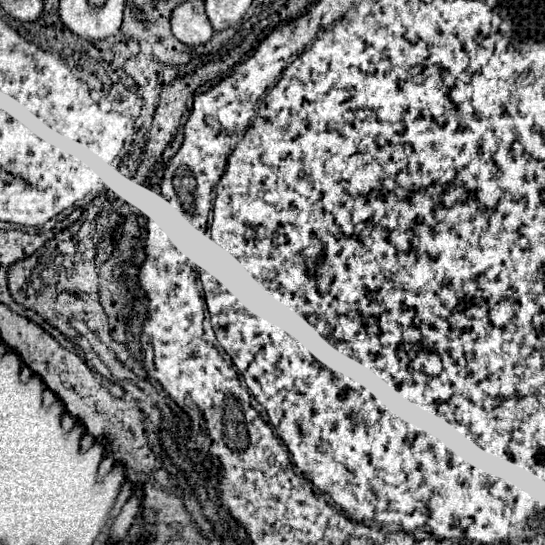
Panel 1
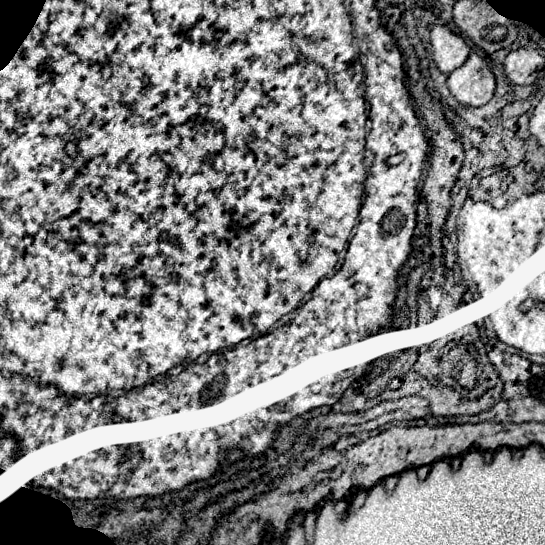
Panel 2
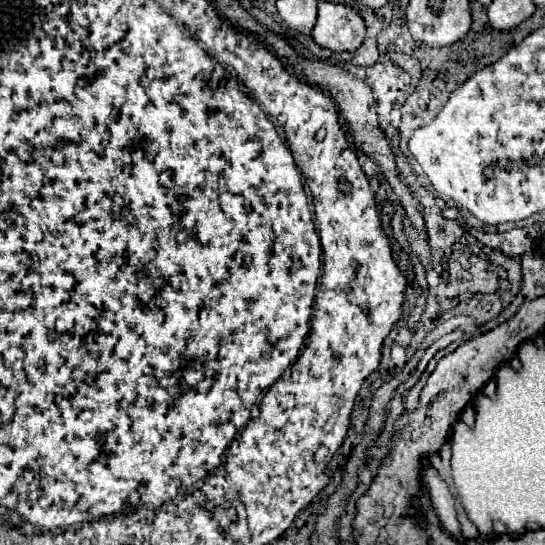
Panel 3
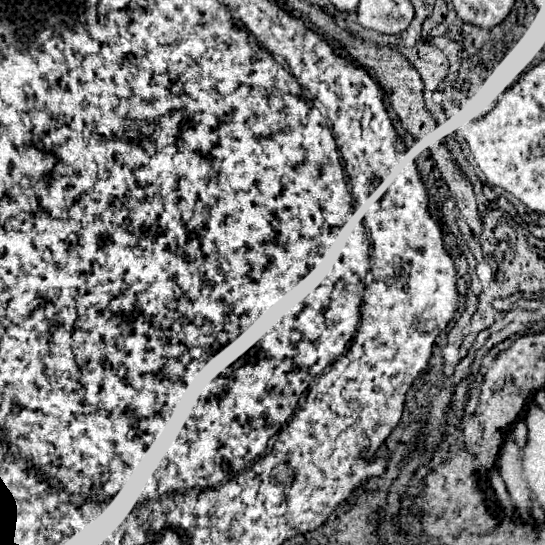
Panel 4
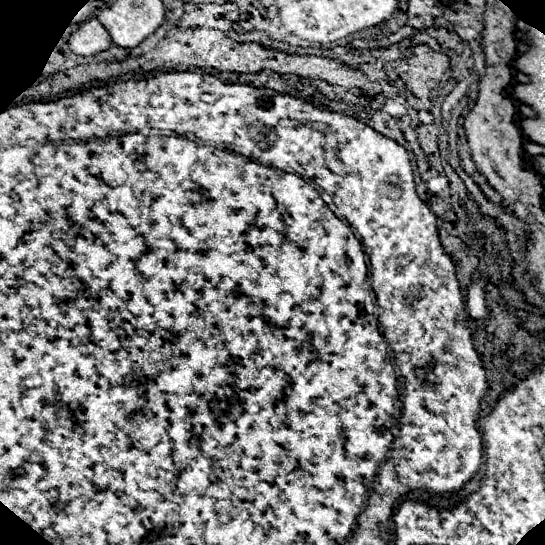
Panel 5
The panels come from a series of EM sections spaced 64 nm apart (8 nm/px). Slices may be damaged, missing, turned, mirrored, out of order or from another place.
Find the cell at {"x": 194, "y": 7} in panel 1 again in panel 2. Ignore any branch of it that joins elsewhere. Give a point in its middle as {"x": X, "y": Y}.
{"x": 472, "y": 85}

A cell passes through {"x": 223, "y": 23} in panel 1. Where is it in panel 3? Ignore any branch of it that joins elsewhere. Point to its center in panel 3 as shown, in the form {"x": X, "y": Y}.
{"x": 300, "y": 12}

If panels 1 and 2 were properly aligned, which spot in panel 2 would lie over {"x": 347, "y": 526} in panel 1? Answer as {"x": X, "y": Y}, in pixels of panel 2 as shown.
{"x": 67, "y": 406}

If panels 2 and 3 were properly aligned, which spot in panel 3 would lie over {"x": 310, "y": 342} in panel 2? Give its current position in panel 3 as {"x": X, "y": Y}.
{"x": 338, "y": 339}

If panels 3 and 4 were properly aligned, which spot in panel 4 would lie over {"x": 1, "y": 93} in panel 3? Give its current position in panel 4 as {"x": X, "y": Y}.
{"x": 40, "y": 68}

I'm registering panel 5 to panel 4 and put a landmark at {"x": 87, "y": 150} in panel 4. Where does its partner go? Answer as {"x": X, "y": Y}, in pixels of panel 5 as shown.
{"x": 62, "y": 340}

